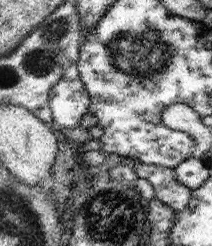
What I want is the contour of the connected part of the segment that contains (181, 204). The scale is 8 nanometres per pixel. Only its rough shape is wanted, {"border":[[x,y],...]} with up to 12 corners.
{"border":[[134,162],[138,177],[153,185],[156,199],[175,213],[192,191],[175,168]]}

